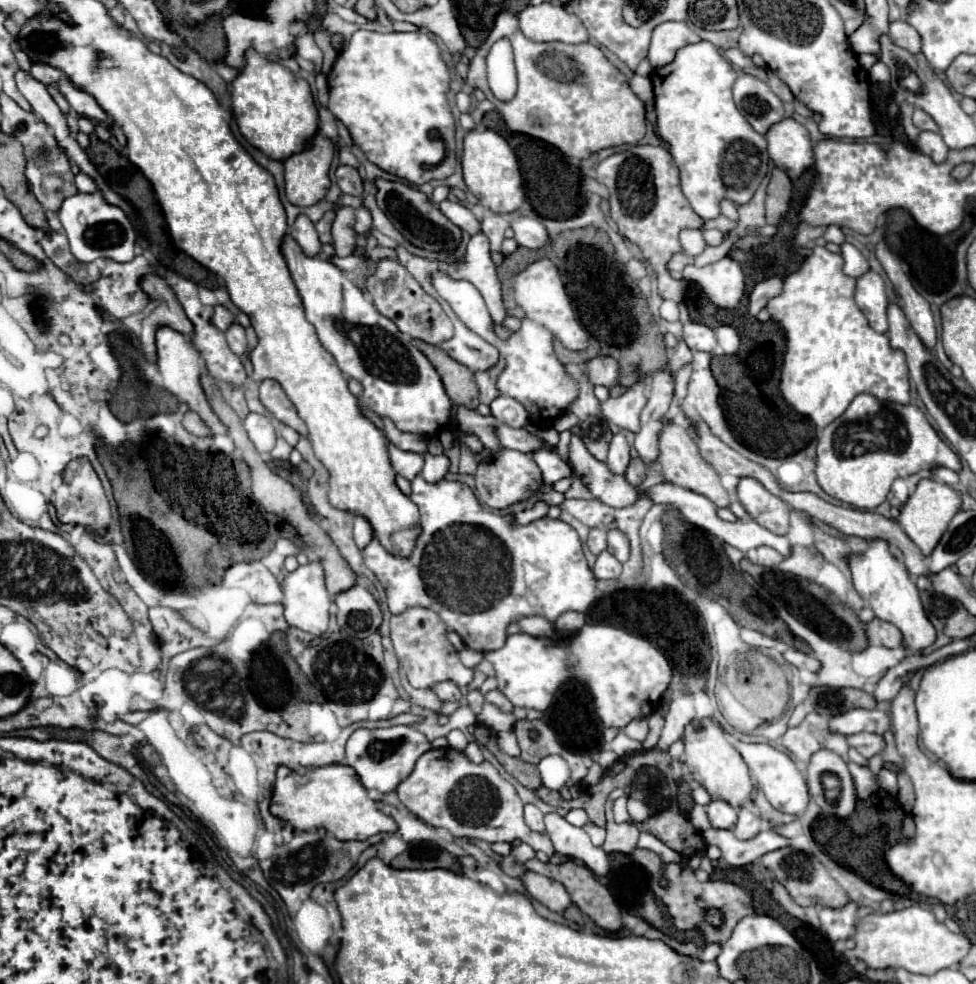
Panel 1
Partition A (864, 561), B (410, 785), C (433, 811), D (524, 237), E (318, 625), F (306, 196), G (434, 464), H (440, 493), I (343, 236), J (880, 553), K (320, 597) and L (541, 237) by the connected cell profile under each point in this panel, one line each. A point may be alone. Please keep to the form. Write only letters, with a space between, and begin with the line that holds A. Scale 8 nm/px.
A J
B C
D L
E K
F
G
H
I

